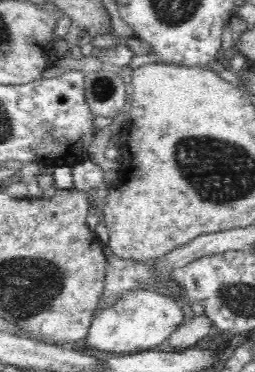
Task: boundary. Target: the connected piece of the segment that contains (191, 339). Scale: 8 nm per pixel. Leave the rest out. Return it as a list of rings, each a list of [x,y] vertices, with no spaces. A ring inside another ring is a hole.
[[[193,314],[187,322],[183,323],[179,330],[176,330],[170,337],[166,340],[165,344],[162,346],[157,345],[153,348],[155,351],[170,350],[170,349],[185,349],[193,347],[209,334],[209,330],[213,328],[211,320],[205,315]]]

